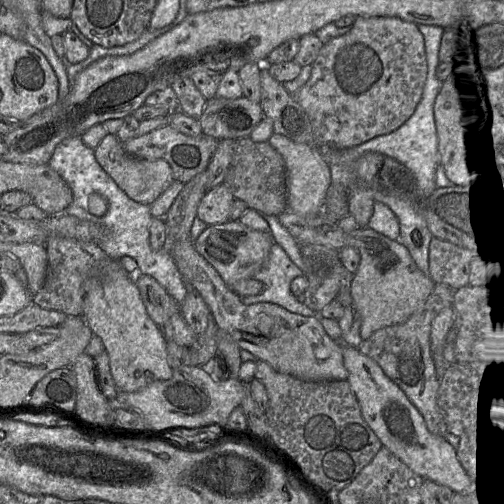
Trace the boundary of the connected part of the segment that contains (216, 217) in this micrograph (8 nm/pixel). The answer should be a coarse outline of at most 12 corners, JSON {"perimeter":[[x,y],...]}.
{"perimeter":[[221,183],[206,191],[196,217],[208,226],[230,220],[234,199]]}

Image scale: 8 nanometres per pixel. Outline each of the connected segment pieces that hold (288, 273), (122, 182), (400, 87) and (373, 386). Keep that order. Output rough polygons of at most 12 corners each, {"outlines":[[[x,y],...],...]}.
{"outlines":[[[273,244],[253,277],[264,284],[245,305],[272,303],[289,312],[322,320],[291,293],[303,271]],[[107,134],[95,159],[132,200],[151,205],[174,181],[163,159],[128,155]],[[360,16],[323,44],[293,97],[319,147],[404,124],[421,99],[424,38]],[[342,345],[347,381],[383,447],[424,480],[472,482],[373,359]]]}

